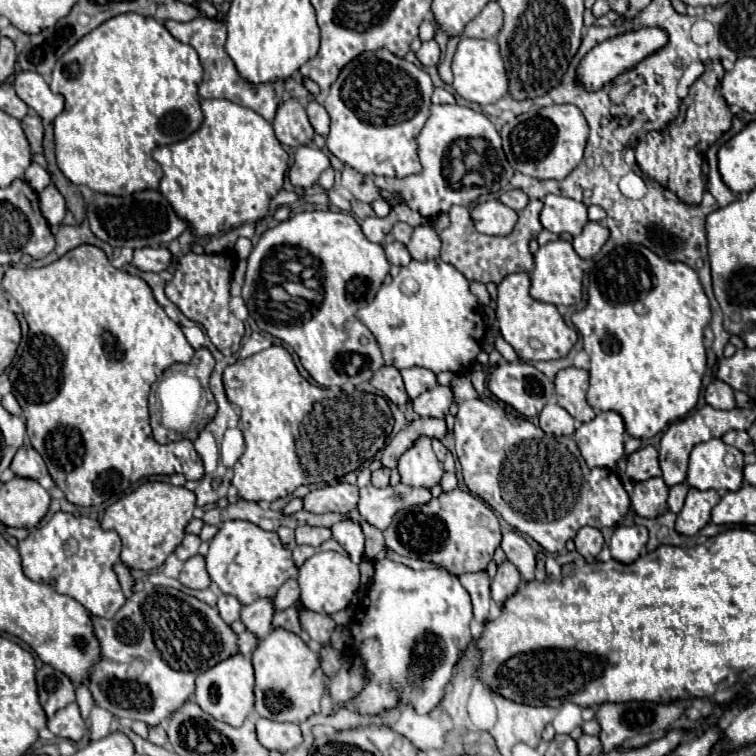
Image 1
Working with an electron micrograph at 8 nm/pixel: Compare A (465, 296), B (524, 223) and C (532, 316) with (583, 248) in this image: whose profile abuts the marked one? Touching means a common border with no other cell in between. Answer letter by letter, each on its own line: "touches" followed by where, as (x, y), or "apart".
A: apart
B: apart
C: apart

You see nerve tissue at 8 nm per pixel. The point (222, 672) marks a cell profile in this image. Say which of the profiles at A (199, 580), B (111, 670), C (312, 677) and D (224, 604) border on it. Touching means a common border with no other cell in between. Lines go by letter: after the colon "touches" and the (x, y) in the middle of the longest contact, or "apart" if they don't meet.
A: apart
B: touches (207, 670)
C: touches (253, 686)
D: apart

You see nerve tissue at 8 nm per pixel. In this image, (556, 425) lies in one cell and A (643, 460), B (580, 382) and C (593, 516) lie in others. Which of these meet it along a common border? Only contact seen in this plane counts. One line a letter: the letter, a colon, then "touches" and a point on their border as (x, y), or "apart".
A: apart
B: touches (566, 410)
C: touches (550, 433)

